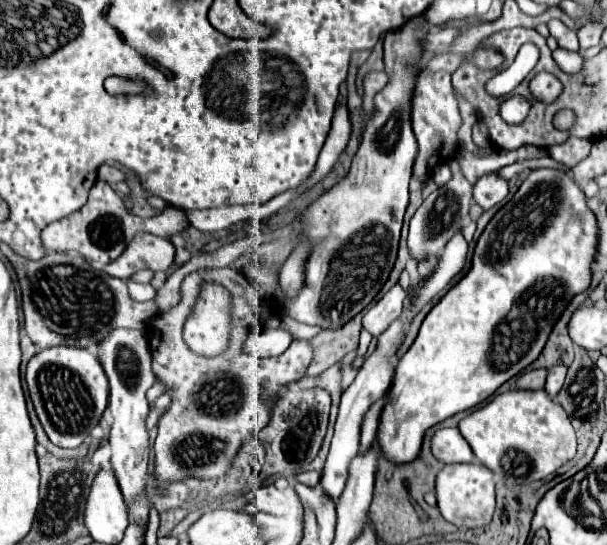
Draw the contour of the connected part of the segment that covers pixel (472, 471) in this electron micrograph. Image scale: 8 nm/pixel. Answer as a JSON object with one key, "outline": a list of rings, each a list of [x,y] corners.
{"outline":[[[481,463],[445,465],[437,475],[437,507],[459,529],[477,529],[491,523],[495,511],[495,475]]]}

